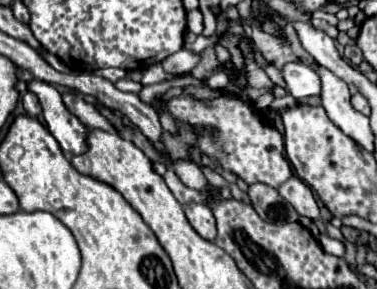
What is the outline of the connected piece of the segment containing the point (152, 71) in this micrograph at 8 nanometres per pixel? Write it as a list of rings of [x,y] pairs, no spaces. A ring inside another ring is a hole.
[[[161,63],[159,64],[152,64],[151,66],[145,68],[142,73],[142,80],[141,84],[143,86],[152,85],[156,83],[161,83],[167,80],[176,79],[178,77],[186,76],[190,73],[183,73],[183,74],[168,74],[162,69]]]

